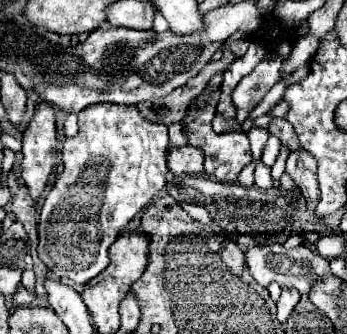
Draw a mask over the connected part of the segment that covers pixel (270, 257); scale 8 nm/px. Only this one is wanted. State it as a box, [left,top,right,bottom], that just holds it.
[245,243,319,297]

